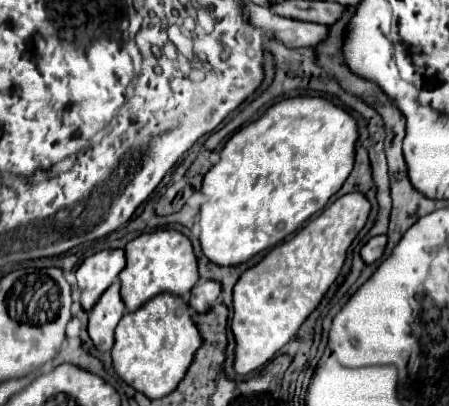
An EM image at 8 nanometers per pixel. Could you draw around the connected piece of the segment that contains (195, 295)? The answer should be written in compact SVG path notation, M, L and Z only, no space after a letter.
M208 280L208 282L202 282L202 284L196 284L190 292L190 308L194 308L196 312L204 314L208 312L208 308L212 306L212 302L220 296L220 284L214 282L214 280Z

